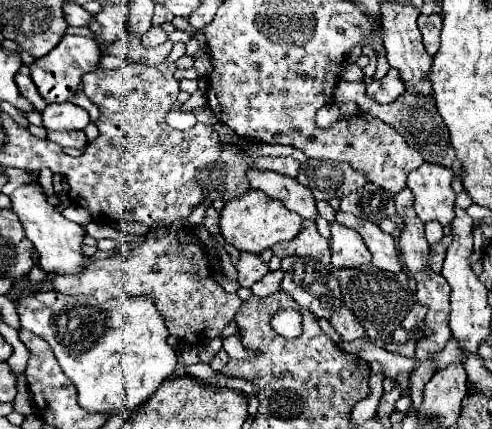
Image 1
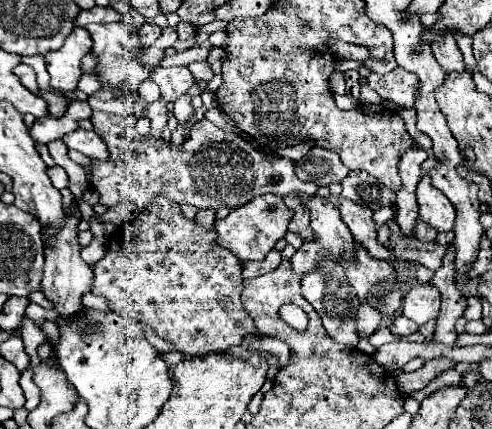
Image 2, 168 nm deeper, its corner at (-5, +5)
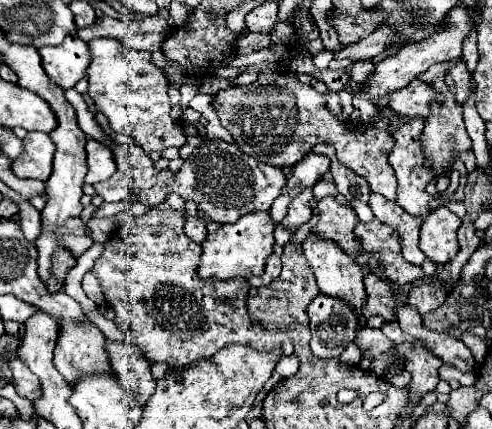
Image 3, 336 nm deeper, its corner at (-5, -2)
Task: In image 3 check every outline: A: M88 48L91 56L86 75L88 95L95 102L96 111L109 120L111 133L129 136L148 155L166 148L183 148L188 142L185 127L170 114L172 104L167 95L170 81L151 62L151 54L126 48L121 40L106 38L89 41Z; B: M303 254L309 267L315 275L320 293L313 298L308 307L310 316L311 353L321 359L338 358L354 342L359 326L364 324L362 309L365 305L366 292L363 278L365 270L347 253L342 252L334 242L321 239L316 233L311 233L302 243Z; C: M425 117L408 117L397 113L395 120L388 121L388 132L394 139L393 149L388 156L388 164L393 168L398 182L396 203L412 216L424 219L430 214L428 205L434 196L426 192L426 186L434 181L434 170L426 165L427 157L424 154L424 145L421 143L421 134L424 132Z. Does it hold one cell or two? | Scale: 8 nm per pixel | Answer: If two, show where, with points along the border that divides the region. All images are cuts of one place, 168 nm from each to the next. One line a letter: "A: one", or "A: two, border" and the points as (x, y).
A: one
B: two, border (320, 293), (342, 299), (356, 314), (359, 325)
C: one

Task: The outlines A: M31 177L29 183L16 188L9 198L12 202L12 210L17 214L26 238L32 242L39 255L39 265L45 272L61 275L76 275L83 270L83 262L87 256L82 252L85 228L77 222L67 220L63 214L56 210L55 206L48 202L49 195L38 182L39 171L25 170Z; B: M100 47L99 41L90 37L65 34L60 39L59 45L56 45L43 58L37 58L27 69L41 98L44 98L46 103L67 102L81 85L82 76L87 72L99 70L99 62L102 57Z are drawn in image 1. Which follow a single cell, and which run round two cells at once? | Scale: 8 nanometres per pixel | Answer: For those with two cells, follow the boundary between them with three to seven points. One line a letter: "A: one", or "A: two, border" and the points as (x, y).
A: one
B: one

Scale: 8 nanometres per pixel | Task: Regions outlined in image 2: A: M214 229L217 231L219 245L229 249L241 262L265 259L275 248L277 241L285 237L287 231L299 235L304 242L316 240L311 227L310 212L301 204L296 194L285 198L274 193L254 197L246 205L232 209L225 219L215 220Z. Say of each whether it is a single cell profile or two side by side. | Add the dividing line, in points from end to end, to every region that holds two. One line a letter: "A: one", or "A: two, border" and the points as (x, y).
A: two, border (284, 198), (284, 204), (292, 213), (287, 226), (288, 230)

